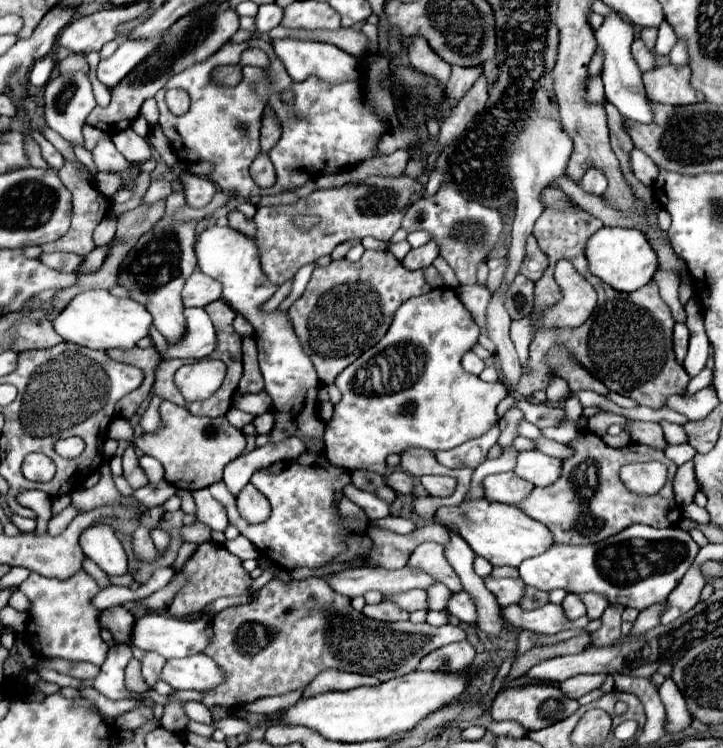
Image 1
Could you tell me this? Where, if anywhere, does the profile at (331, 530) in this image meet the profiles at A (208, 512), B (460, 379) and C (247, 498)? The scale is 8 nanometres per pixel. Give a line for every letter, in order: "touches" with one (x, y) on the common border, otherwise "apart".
A: touches (220, 502)
B: touches (337, 466)
C: touches (265, 498)

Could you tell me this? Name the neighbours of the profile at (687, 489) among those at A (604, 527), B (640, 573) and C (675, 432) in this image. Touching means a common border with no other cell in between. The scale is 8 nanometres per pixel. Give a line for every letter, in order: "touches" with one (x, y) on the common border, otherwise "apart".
A: touches (672, 487)
B: apart
C: apart

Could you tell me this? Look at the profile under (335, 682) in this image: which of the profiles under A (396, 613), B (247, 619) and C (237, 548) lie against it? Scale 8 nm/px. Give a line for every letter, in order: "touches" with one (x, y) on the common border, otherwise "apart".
A: apart
B: touches (326, 670)
C: apart

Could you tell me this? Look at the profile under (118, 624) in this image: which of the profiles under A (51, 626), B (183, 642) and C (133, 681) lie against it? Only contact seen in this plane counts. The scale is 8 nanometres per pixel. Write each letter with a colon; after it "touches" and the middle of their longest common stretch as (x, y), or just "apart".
A: touches (99, 619)
B: touches (132, 630)
C: apart

